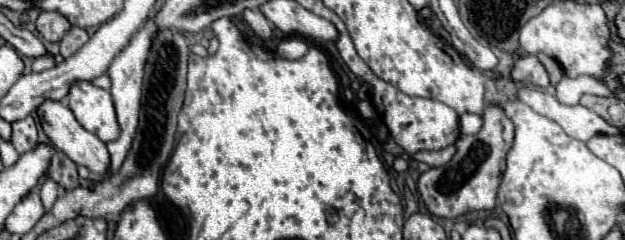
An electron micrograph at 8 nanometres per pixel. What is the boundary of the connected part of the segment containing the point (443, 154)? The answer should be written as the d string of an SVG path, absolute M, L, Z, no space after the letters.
M447 146L447 148L437 150L437 152L417 152L415 158L419 162L425 162L427 166L441 166L441 164L447 164L455 152L457 152L455 146Z

